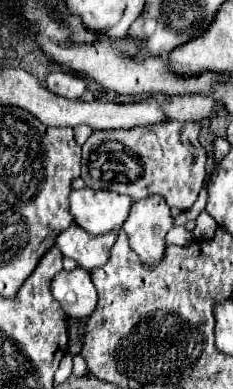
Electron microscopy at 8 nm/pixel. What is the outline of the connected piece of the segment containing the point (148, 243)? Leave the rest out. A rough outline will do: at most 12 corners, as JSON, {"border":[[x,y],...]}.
{"border":[[161,196],[133,204],[123,230],[143,264],[165,256],[173,226]]}

